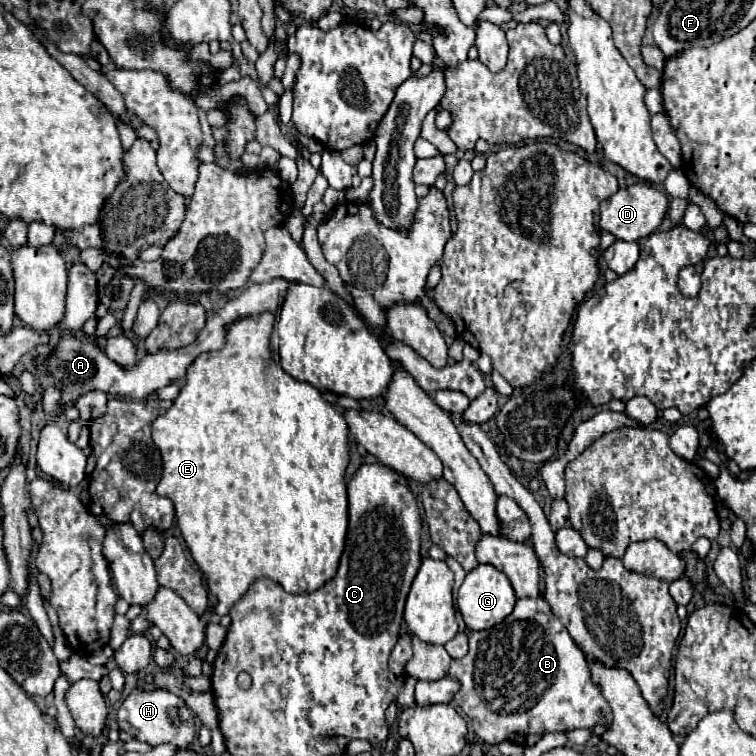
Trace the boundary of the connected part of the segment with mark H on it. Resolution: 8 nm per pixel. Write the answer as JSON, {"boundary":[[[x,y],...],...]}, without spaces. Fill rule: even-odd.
{"boundary":[[[134,689],[128,695],[128,699],[122,701],[122,705],[118,709],[118,725],[122,731],[130,733],[134,739],[144,741],[152,747],[170,743],[170,745],[178,747],[180,751],[186,751],[188,745],[196,737],[194,717],[188,711],[188,707],[184,705],[184,701],[168,691],[162,691],[162,689],[150,689],[150,691]],[[172,711],[176,711],[176,713],[172,713]]]}

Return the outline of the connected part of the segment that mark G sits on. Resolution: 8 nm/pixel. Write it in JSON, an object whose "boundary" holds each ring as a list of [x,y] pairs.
{"boundary":[[[478,565],[474,571],[470,571],[458,591],[458,609],[470,631],[482,631],[498,625],[502,619],[510,615],[514,603],[516,595],[514,589],[510,587],[510,581],[506,579],[506,575],[502,575],[502,571],[490,565]]]}

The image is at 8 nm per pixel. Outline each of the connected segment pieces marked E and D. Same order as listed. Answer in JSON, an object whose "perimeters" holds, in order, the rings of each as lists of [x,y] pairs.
{"perimeters":[[[[264,311],[262,315],[248,315],[246,319],[236,319],[226,327],[226,343],[218,351],[202,353],[194,359],[194,363],[186,371],[186,381],[180,387],[178,397],[172,407],[152,423],[152,439],[154,445],[162,453],[162,477],[156,485],[156,493],[168,497],[174,503],[177,527],[192,553],[192,559],[198,563],[200,571],[206,577],[208,589],[218,597],[216,613],[226,615],[230,607],[248,591],[248,585],[258,577],[268,577],[280,583],[288,593],[310,593],[320,589],[328,579],[334,577],[338,569],[340,555],[344,551],[346,529],[348,529],[348,501],[346,501],[346,483],[344,471],[348,467],[348,425],[340,411],[336,411],[322,393],[310,383],[296,381],[288,373],[282,371],[280,363],[270,359],[270,335],[274,327],[276,315]]],[[[636,183],[626,189],[620,189],[616,195],[600,203],[600,229],[604,233],[612,233],[620,241],[638,241],[642,237],[648,237],[660,227],[666,209],[668,199],[664,193],[660,193],[648,183]]]]}

